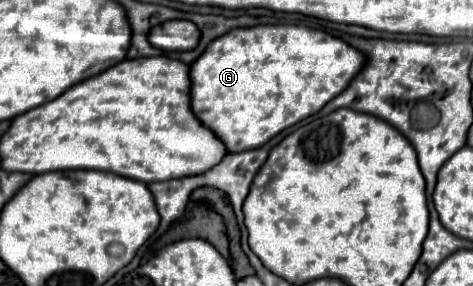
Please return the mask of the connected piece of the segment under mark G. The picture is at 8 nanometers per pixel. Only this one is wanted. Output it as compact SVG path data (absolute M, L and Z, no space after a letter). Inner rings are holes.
M302 26L234 28L208 44L190 66L190 106L196 118L222 140L228 152L260 148L284 128L316 114L328 100L344 90L364 64L364 54L322 30Z

